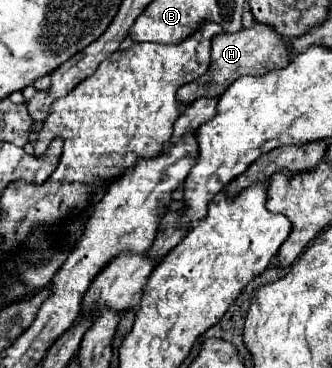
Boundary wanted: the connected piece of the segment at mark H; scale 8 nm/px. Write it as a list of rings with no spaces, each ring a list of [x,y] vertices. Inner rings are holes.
[[[253,22],[251,28],[241,28],[233,34],[217,34],[211,40],[211,64],[207,72],[195,82],[185,84],[179,90],[179,100],[191,104],[201,96],[221,96],[233,80],[243,74],[265,74],[267,70],[287,66],[291,60],[289,40],[275,32],[273,26],[263,22]]]

